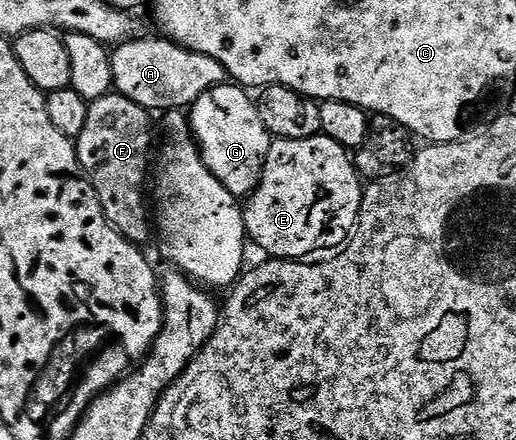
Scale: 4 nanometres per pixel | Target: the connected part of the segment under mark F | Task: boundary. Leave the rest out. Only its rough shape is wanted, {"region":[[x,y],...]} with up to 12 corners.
{"region":[[109,92],[74,139],[108,223],[144,244],[152,118]]}

